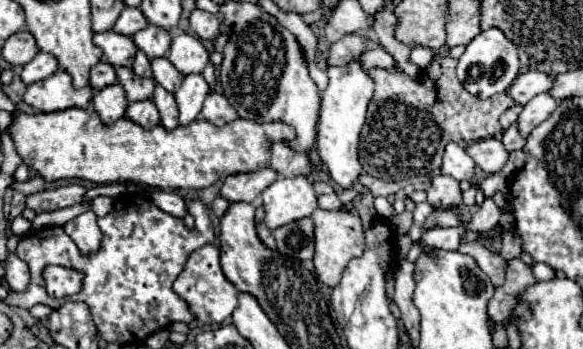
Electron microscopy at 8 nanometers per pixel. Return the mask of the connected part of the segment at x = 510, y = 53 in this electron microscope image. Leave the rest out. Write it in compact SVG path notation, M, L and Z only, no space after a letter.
M490 27L490 29L482 31L480 35L476 35L468 43L464 55L458 59L458 69L456 71L458 71L460 83L466 87L468 93L472 93L480 99L488 99L496 93L508 91L512 81L518 77L518 73L520 73L518 49L498 27Z

